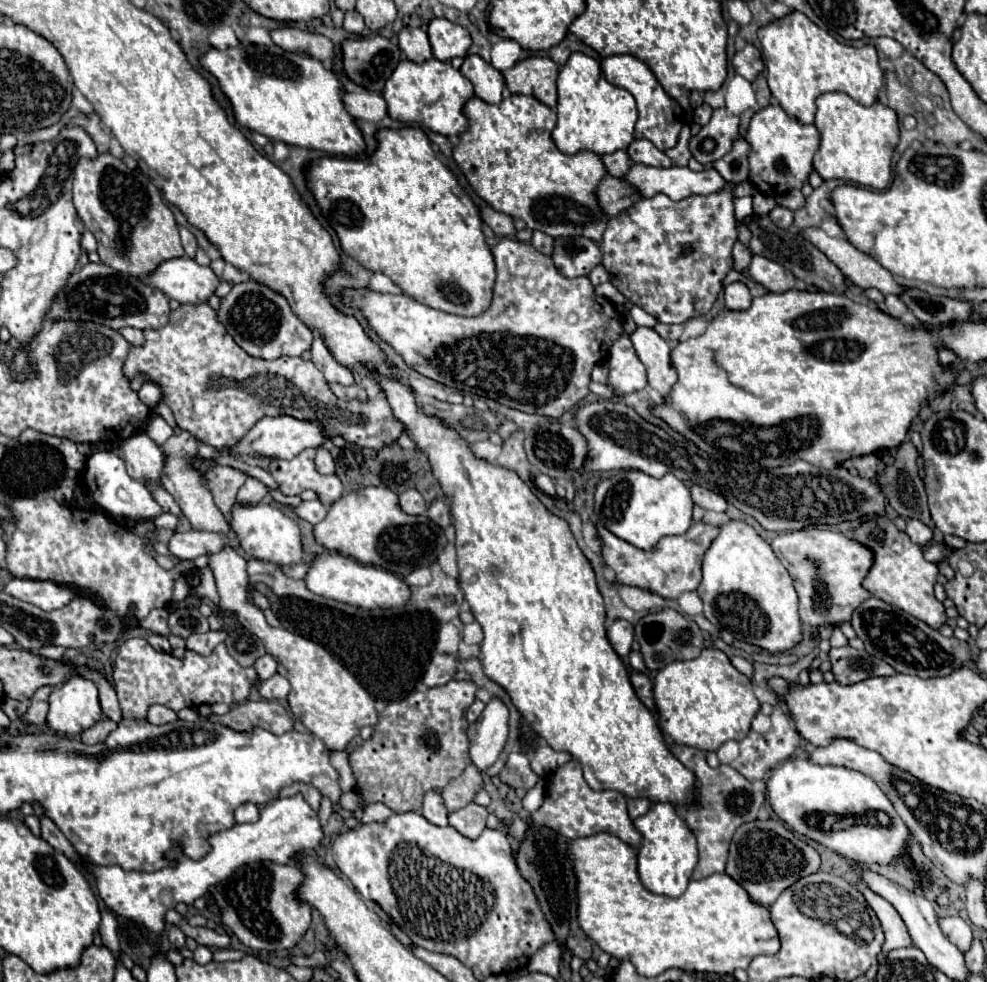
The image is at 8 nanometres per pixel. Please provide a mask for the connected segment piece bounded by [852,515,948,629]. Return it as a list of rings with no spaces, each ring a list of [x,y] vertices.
[[[866,517],[858,529],[852,531],[852,537],[866,547],[872,547],[876,559],[872,571],[864,579],[864,587],[878,599],[908,611],[912,617],[928,623],[930,627],[940,629],[946,625],[948,615],[944,605],[934,597],[934,583],[938,579],[938,565],[930,563],[922,557],[922,547],[912,543],[912,539],[898,531],[888,517]]]

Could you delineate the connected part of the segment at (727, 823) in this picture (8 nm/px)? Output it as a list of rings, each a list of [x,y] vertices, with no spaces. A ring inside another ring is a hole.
[[[672,743],[670,751],[686,769],[690,769],[696,775],[696,783],[694,783],[696,799],[692,803],[680,805],[680,813],[684,821],[688,823],[688,827],[692,829],[692,833],[696,835],[698,849],[700,849],[700,861],[694,869],[694,879],[704,879],[712,873],[722,873],[728,861],[728,845],[730,845],[734,831],[740,825],[754,821],[758,817],[758,811],[766,801],[764,793],[762,789],[758,789],[756,783],[748,781],[730,765],[710,767],[706,763],[706,753],[700,749]]]

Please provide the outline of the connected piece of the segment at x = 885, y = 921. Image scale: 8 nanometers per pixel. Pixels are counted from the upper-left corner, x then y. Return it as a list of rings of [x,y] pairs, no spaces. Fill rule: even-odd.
[[[858,883],[858,889],[862,891],[862,895],[866,897],[868,905],[874,909],[874,913],[878,915],[880,923],[882,923],[882,931],[884,931],[884,945],[882,945],[881,953],[887,955],[890,949],[896,947],[912,947],[912,939],[908,935],[908,929],[902,921],[902,917],[898,915],[898,911],[880,895],[876,895],[874,891],[870,891],[864,883]]]

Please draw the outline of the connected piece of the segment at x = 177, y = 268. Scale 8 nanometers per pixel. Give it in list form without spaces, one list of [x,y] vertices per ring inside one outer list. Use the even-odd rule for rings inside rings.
[[[190,257],[164,261],[144,281],[182,305],[208,303],[208,299],[214,295],[216,287],[220,285],[220,279],[210,267],[202,267]]]

